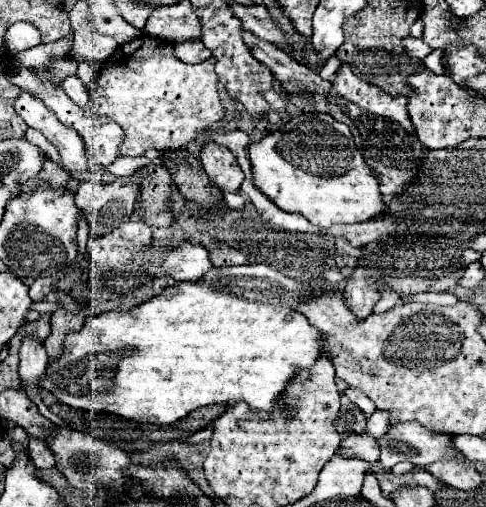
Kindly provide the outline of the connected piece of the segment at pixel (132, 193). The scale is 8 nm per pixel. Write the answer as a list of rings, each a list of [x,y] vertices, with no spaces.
[[[137,171],[131,177],[115,179],[115,183],[85,181],[85,183],[79,185],[79,189],[77,189],[77,207],[81,211],[85,211],[87,223],[91,227],[91,235],[101,237],[101,235],[109,233],[109,229],[115,229],[117,225],[129,221],[129,217],[133,213],[133,203],[141,195],[141,175],[143,175],[143,171]]]

